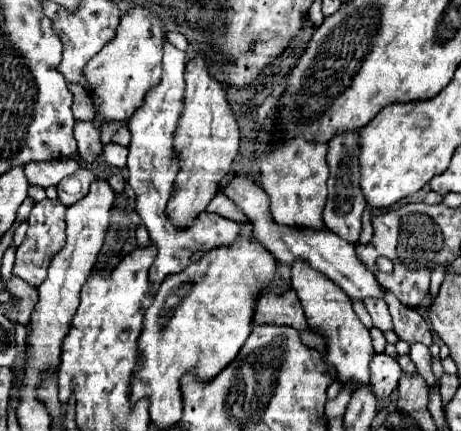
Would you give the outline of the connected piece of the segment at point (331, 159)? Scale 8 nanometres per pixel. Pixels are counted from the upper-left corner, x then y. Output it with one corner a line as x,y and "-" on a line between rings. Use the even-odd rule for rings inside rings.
345,131
337,133
329,141
329,153
327,153
327,163
331,169
327,187
329,187
329,197
325,205
325,227
329,231
335,231
349,243
359,243
359,233
361,233
361,213
365,209
365,197
361,195
361,167
359,167
359,155
361,155
361,143
359,143
359,131

